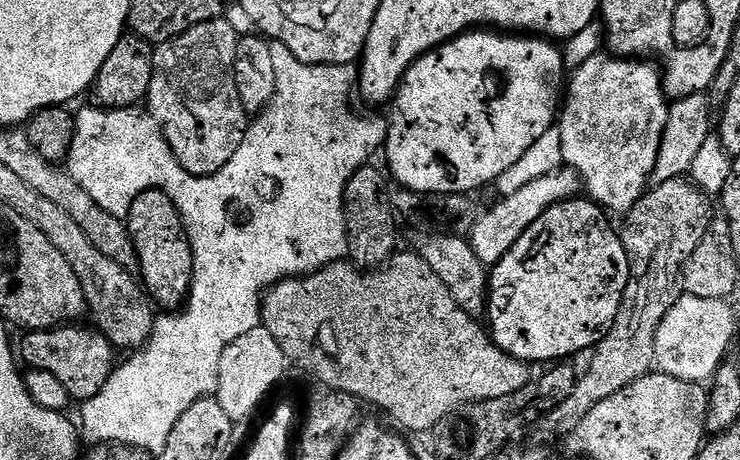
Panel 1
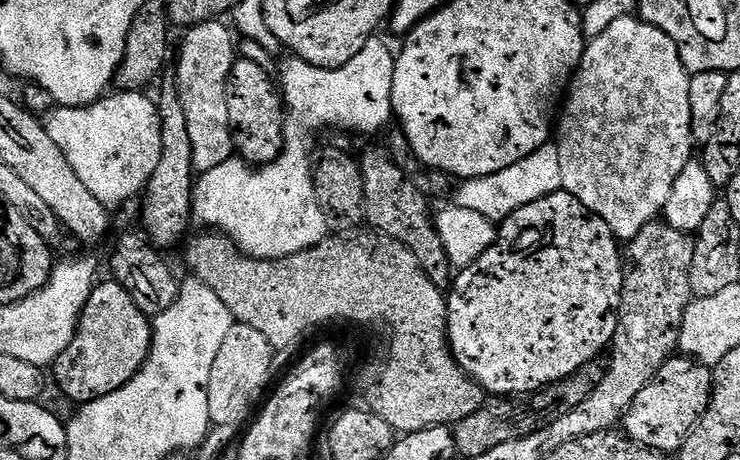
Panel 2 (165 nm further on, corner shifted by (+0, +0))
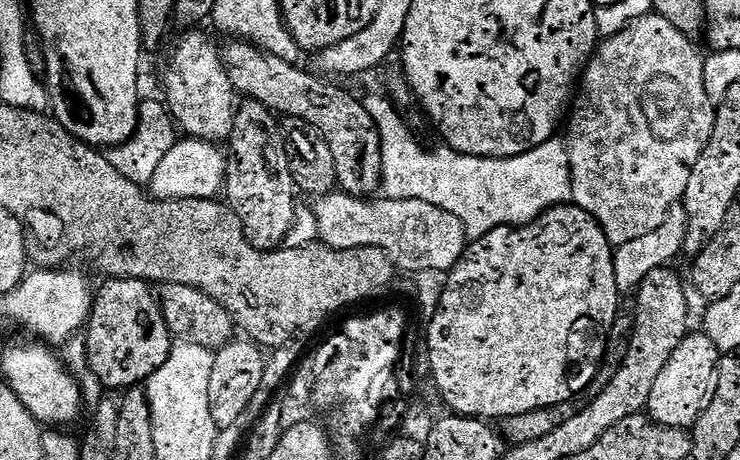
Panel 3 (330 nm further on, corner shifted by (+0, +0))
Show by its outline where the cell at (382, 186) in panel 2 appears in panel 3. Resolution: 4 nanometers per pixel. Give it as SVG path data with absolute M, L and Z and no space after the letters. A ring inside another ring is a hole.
M233 39L228 45L223 45L222 55L226 74L233 89L241 97L262 102L262 106L281 117L310 122L310 126L314 126L314 130L318 130L322 138L326 138L326 146L330 146L330 154L334 154L339 191L361 198L375 197L381 191L380 134L376 131L376 123L372 121L372 115L363 99L355 100L338 85L331 84L336 83L331 79L315 71L307 72L299 63L284 62L274 54L264 52L259 46L243 40Z

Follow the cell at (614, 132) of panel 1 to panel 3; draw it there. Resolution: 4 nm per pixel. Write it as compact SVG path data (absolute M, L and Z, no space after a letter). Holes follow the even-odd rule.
M649 14L630 22L626 30L618 30L618 34L609 36L599 41L598 47L592 54L592 59L584 68L578 80L578 91L570 105L570 111L566 116L566 128L568 124L568 157L570 158L570 174L572 175L572 198L571 203L575 207L586 210L602 226L606 238L613 246L619 246L626 242L634 242L634 238L642 238L658 226L662 226L662 218L674 205L683 201L686 194L686 185L690 183L690 174L702 158L702 150L710 142L710 134L714 134L714 122L716 121L717 105L712 103L712 99L706 94L706 86L702 82L702 70L704 69L704 56L695 48L693 41L682 30L670 26L666 18Z

